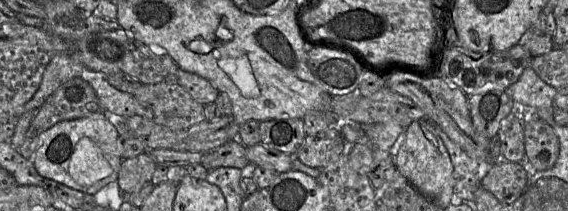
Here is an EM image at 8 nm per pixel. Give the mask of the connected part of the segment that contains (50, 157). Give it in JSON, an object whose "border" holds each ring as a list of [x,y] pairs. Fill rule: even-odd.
{"border":[[[103,111],[88,117],[65,120],[43,133],[33,156],[33,165],[44,178],[94,195],[107,184],[117,181],[121,167],[117,123]]]}

